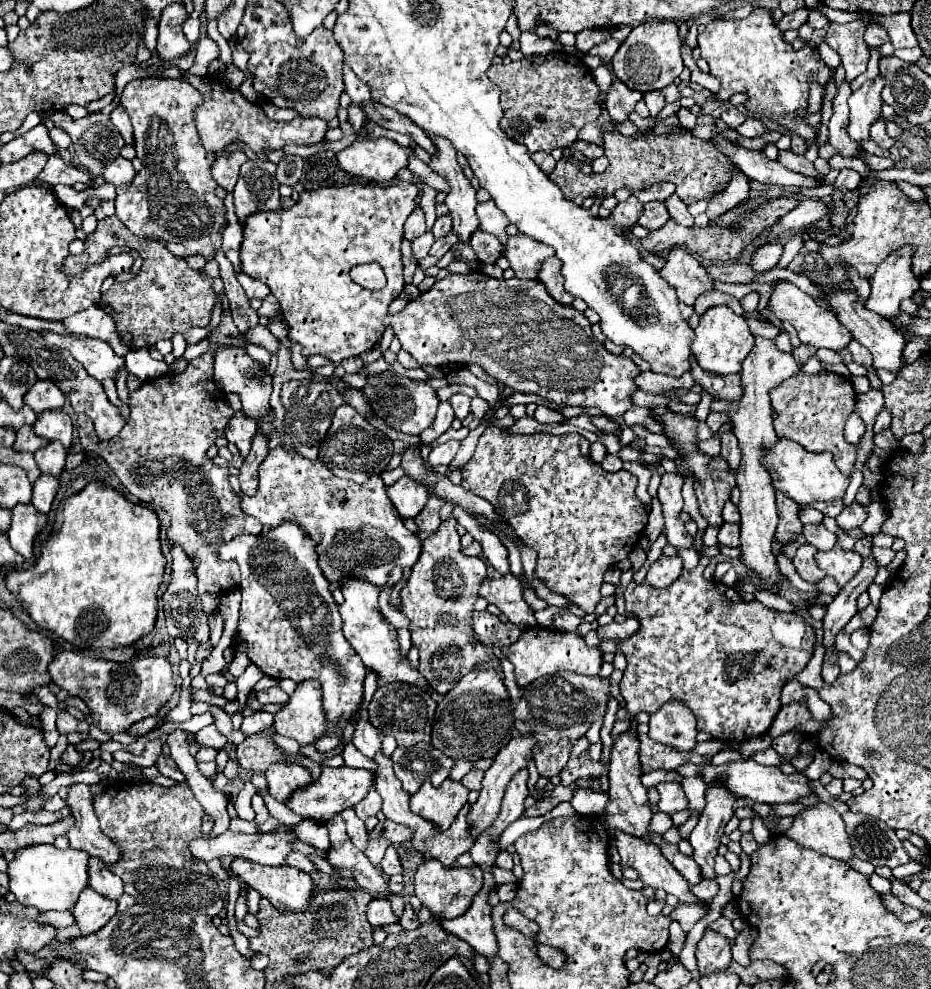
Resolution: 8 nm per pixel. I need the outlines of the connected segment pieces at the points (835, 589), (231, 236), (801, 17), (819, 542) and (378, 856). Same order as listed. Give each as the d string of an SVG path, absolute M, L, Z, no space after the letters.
M826 576L820 583L816 585L819 593L837 595L840 592L840 587L832 577Z
M228 191L228 195L224 197L224 207L226 207L226 219L228 225L222 231L222 249L224 255L232 261L232 265L236 267L236 273L240 271L240 259L238 259L238 249L242 243L242 225L234 213L234 203L232 203L232 191Z
M800 7L798 11L794 11L794 13L790 13L790 15L784 15L784 19L778 23L778 27L780 27L782 31L786 31L786 29L800 29L800 25L806 23L808 13L810 13L808 7Z
M822 523L804 525L804 539L806 539L806 543L810 543L818 549L832 549L836 543L836 535L830 533Z
M384 837L372 839L372 841L368 843L368 847L366 847L364 853L366 853L366 857L372 861L372 865L376 865L376 867L380 865L380 861L382 861L388 845L392 845L392 841L388 841L388 839L384 839Z

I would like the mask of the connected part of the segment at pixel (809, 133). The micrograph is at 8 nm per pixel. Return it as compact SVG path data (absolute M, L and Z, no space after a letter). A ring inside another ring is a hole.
M754 7L752 13L740 21L712 21L708 23L706 31L698 35L698 47L702 51L702 57L710 65L710 75L714 75L720 81L718 97L726 101L734 93L744 93L748 99L744 101L746 111L768 117L782 125L784 129L798 133L806 139L808 145L818 143L818 127L810 127L804 117L808 115L808 95L810 95L810 83L818 83L822 87L828 85L828 81L834 79L834 71L820 59L818 47L804 47L800 51L794 51L790 43L784 41L784 33L776 27L776 21L772 19L772 11L766 7Z

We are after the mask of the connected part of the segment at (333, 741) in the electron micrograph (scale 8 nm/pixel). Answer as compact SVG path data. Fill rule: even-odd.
M325 735L315 743L315 746L319 752L326 753L333 750L338 744L339 738L337 736Z

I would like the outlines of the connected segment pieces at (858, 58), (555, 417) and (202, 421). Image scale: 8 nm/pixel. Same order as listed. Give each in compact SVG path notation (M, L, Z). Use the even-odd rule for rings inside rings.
M852 21L846 25L830 23L828 27L826 43L840 55L848 81L854 81L860 73L866 71L868 65L870 51L864 45L864 37L862 37L864 31L866 31L864 21Z
M538 407L538 409L534 411L534 419L536 419L538 423L560 423L560 421L564 421L566 417L564 417L562 413L558 413L558 411L548 409L548 407Z
M230 309L222 311L222 321L218 327L214 327L208 335L210 339L210 351L202 353L198 359L192 359L188 369L184 373L166 373L162 377L150 379L148 383L142 383L136 391L130 393L128 405L130 405L130 419L124 425L122 433L118 433L114 439L98 441L92 419L88 415L78 415L78 433L80 443L84 451L92 451L100 455L110 469L118 475L120 483L140 501L150 505L160 505L164 511L168 511L172 525L166 531L170 545L180 545L186 555L192 559L196 577L198 577L198 593L208 595L222 595L224 591L232 591L240 585L240 569L236 569L236 563L226 563L216 557L216 549L224 545L224 541L230 541L236 533L260 533L262 523L254 517L246 515L240 507L238 493L228 483L228 469L216 467L208 457L208 447L216 441L218 435L224 435L224 429L228 421L232 419L234 411L226 405L226 395L218 385L214 383L214 353L220 345L224 347L244 347L244 335L236 329Z

